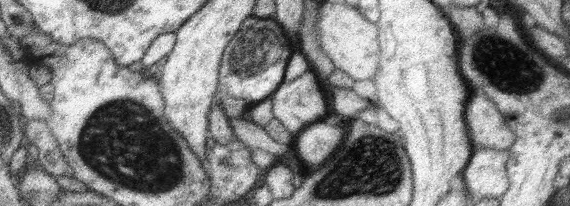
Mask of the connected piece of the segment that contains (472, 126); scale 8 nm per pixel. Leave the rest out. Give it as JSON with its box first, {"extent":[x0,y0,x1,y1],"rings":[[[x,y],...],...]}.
{"extent":[463,93,515,151],"rings":[[[471,93],[463,119],[473,147],[507,151],[515,143],[515,133],[505,125],[495,101],[485,93]]]}

